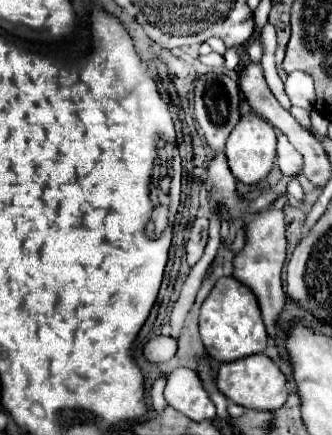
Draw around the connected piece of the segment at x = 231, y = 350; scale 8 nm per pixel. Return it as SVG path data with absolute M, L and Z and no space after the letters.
M235 276L219 278L205 302L201 304L199 334L207 354L217 362L231 362L263 352L267 346L267 332L261 320L257 296Z

